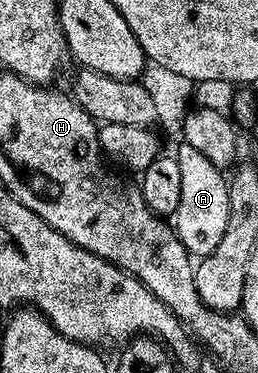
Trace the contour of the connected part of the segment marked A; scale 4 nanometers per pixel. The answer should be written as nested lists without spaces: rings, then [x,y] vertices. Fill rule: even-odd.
[[[183,141],[178,145],[173,156],[179,164],[182,176],[182,194],[179,207],[173,214],[173,227],[190,256],[200,259],[215,251],[215,247],[223,239],[224,228],[227,227],[227,218],[230,215],[228,178],[191,144]]]

